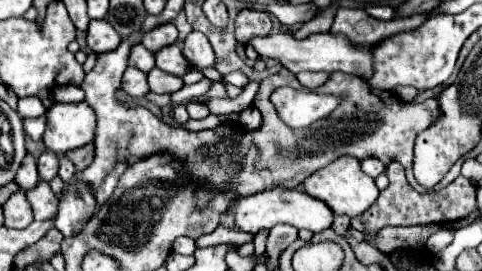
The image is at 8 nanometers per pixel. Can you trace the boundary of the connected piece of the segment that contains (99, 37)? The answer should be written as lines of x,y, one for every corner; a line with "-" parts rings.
91,20
87,28
87,44
93,52
111,52
121,44
121,36
107,24
107,20

